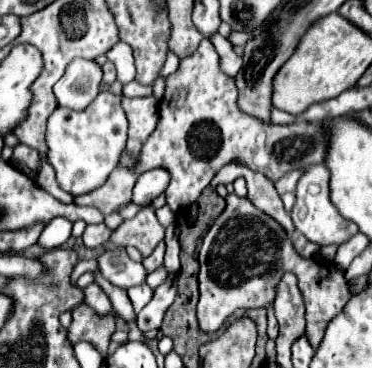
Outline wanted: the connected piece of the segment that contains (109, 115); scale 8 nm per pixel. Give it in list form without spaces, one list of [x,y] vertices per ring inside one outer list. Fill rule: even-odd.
[[[101,91],[87,109],[71,111],[67,107],[57,107],[49,117],[49,163],[55,167],[57,181],[67,193],[83,195],[97,189],[117,167],[119,155],[123,153],[127,141],[127,117],[121,107],[121,99],[121,95]]]

